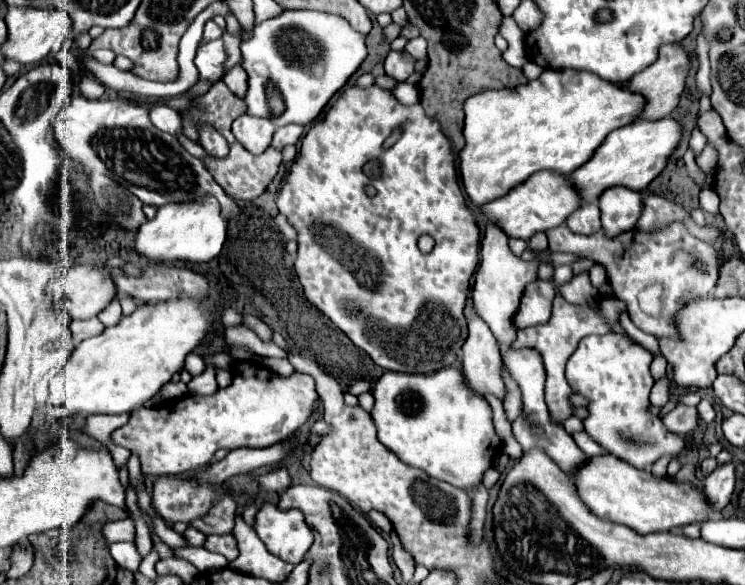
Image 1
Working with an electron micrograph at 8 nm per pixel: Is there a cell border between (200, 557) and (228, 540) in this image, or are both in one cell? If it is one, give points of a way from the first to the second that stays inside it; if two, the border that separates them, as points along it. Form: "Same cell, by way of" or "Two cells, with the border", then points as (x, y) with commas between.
Two cells, with the border (203, 547), (206, 548), (206, 550), (209, 550), (210, 552), (215, 552), (221, 554), (222, 556), (225, 556), (226, 560), (228, 560), (229, 563)

